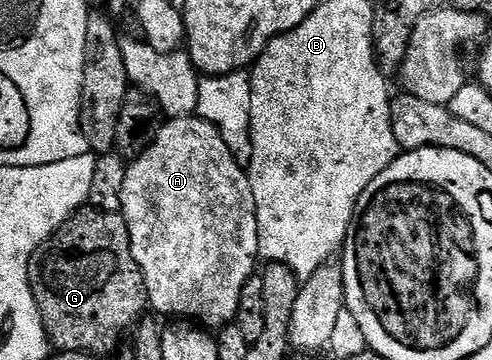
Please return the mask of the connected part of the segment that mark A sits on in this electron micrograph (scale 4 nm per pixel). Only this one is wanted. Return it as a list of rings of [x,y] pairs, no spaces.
[[[198,115],[181,116],[171,118],[164,123],[163,129],[157,134],[157,138],[144,150],[136,160],[130,161],[127,173],[125,174],[125,190],[121,194],[123,203],[122,215],[127,223],[127,229],[131,235],[131,249],[133,258],[137,258],[137,266],[143,275],[143,281],[147,287],[147,298],[152,309],[156,308],[163,316],[184,316],[184,321],[196,320],[199,326],[206,326],[211,330],[218,330],[234,321],[239,303],[243,297],[245,282],[249,282],[251,276],[256,275],[255,260],[260,259],[259,254],[259,231],[257,230],[257,214],[253,202],[253,186],[247,177],[247,168],[241,166],[240,161],[225,146],[225,138],[217,128],[214,128],[208,120]]]

